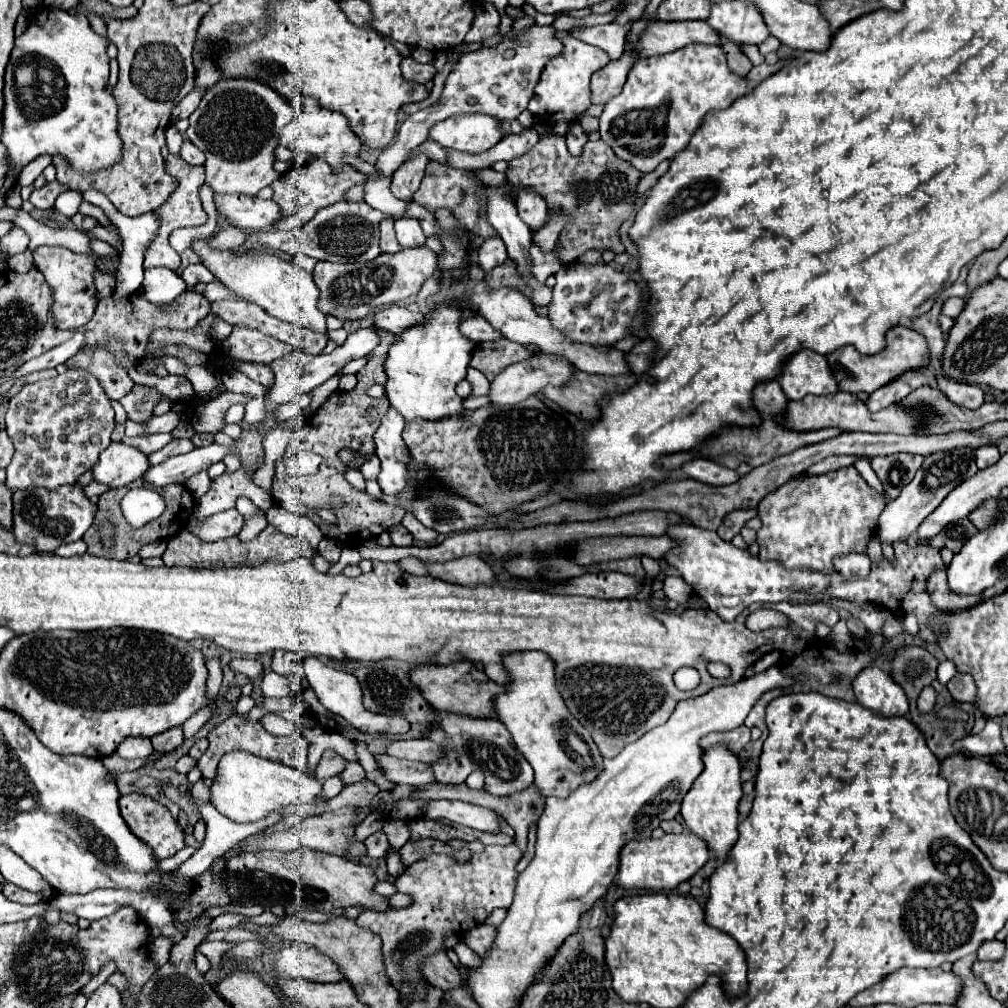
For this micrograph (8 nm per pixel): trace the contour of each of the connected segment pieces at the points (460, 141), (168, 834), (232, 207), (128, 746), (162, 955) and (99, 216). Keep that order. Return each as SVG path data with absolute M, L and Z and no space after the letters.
M459 115L455 119L445 119L431 129L433 141L473 155L495 147L507 135L507 129L489 115Z
M139 793L123 795L119 799L121 815L129 829L153 847L157 859L175 855L185 847L185 833L179 823L171 817L169 809L155 799Z
M223 195L223 199L215 199L215 207L239 229L261 231L277 225L283 219L279 207L273 201L263 201L259 197Z
M129 737L117 749L117 755L123 759L147 757L151 753L153 753L153 747L151 747L151 739L147 739L147 737Z
M157 937L151 941L151 955L155 961L161 961L161 965L165 965L169 961L169 951L171 951L173 943L167 937Z
M83 201L79 207L79 212L85 216L95 217L103 227L107 227L109 231L113 231L113 233L115 233L115 229L111 229L111 227L109 227L109 219L106 217L101 208Z

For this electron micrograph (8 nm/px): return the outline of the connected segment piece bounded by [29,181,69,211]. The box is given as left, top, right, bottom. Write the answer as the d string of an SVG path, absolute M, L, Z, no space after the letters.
M53 181L53 183L43 185L41 189L33 189L29 201L31 201L37 209L43 209L43 211L45 211L45 209L53 209L53 203L55 203L57 195L59 195L59 193L65 193L67 189L69 189L67 185L63 185L63 183L59 183L59 181Z

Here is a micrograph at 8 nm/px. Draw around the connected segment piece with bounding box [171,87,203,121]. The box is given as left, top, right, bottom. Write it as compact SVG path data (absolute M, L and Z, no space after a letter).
M197 87L187 95L187 97L183 97L175 107L173 107L173 113L171 113L171 117L173 117L173 121L179 121L179 119L187 119L193 111L195 111L195 107L199 107L199 101L201 101L201 97L203 97L203 91L199 91Z

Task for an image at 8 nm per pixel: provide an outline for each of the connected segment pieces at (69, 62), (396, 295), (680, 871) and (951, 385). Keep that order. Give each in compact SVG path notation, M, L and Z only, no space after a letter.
M43 7L31 15L27 31L15 39L3 87L3 145L7 147L9 167L15 175L19 175L27 163L43 153L65 155L77 171L99 171L117 163L121 155L121 139L117 135L117 103L107 91L107 79L107 41L91 29L83 13Z
M429 247L401 249L395 255L379 255L371 263L327 263L319 261L313 269L313 281L319 287L319 311L323 315L339 317L341 321L361 321L377 309L399 303L419 293L421 285L437 271L437 253Z
M693 833L663 835L661 839L631 841L621 851L621 865L617 883L623 889L649 889L649 891L671 891L679 883L689 881L709 861L707 843Z
M937 377L937 387L945 393L947 399L951 399L953 403L967 407L967 409L979 409L983 405L983 391L977 385L969 385L969 383L959 383L947 377Z

